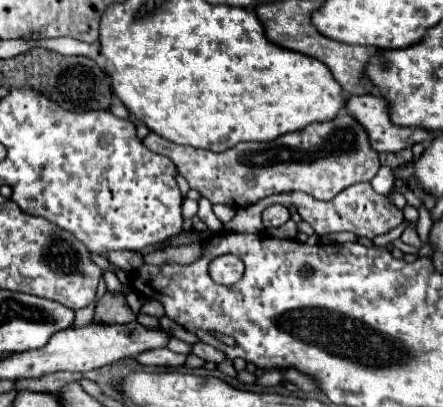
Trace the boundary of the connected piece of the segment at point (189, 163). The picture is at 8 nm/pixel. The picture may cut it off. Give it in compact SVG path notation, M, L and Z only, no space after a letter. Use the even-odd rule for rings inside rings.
M343 112L333 120L313 122L299 132L283 134L271 142L239 142L221 154L179 146L153 132L145 136L143 144L171 158L189 186L199 190L211 204L227 204L231 208L247 208L265 196L293 190L301 190L317 200L331 200L351 184L371 182L381 166L379 154L369 146L365 128Z

